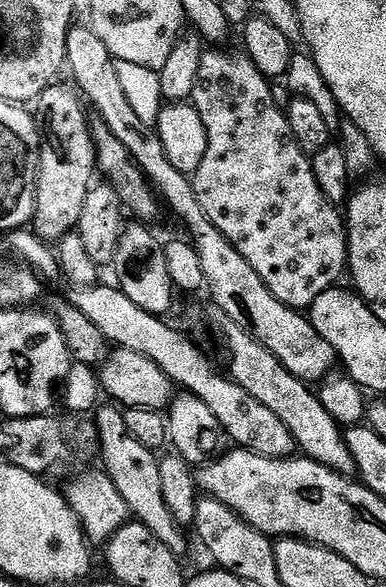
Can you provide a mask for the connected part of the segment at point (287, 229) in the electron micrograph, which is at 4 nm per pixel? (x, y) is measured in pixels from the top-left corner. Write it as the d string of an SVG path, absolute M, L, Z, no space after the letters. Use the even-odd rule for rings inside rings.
M224 50L205 51L202 66L198 66L198 82L194 82L190 101L192 107L198 110L198 114L202 118L202 126L206 126L206 138L208 139L206 158L202 158L202 166L198 166L198 170L191 173L190 176L194 194L202 205L202 210L206 210L206 218L210 218L210 222L214 222L214 226L218 226L218 230L222 230L222 234L226 234L226 238L232 243L234 250L238 250L238 254L242 254L242 258L246 258L246 262L250 262L250 266L254 266L258 278L262 278L262 282L266 282L270 294L274 294L274 298L278 298L278 302L282 302L286 306L297 310L307 310L312 307L314 298L318 298L318 294L337 287L341 283L340 275L345 275L348 266L348 230L345 217L342 215L341 209L330 203L326 194L322 194L322 190L318 186L318 178L314 178L309 153L302 151L298 146L298 142L290 130L290 122L285 109L281 105L280 108L276 105L276 96L272 93L271 86L268 85L271 84L269 77L261 74L258 66L254 66L254 62L247 54L231 56L228 52L220 51Z

